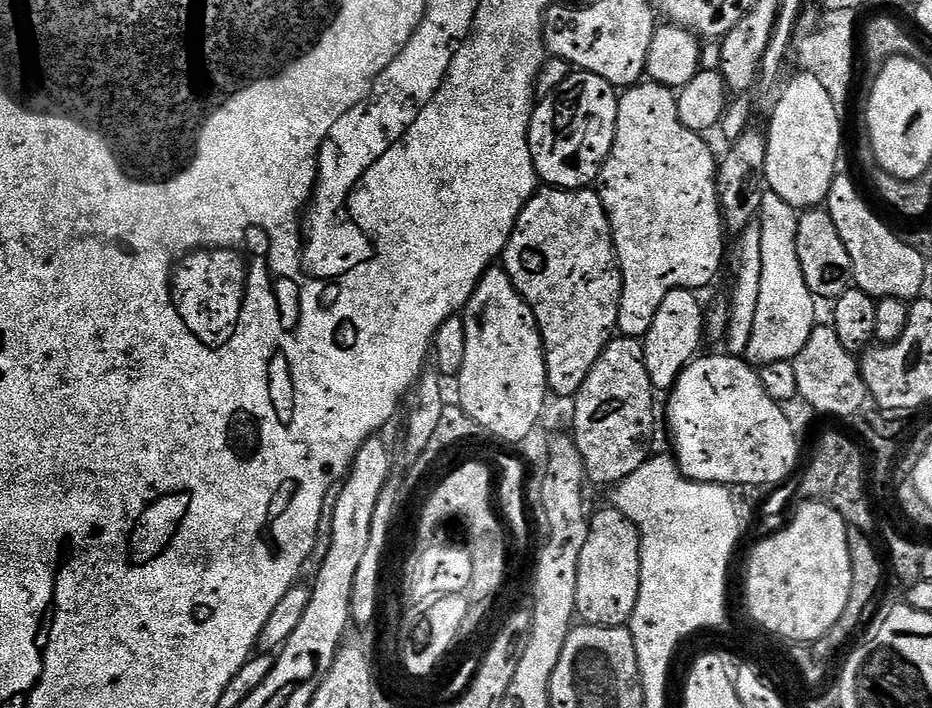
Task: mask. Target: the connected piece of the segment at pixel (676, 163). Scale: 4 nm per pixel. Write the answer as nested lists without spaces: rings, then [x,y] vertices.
[[[637,82],[627,90],[619,93],[618,102],[618,126],[614,134],[614,146],[606,158],[598,177],[598,191],[600,200],[604,203],[604,209],[608,215],[608,221],[612,227],[612,243],[616,246],[616,259],[620,266],[620,277],[624,283],[624,289],[620,295],[620,313],[616,323],[620,336],[642,338],[650,330],[650,322],[654,322],[654,314],[658,314],[658,306],[662,306],[662,298],[670,294],[675,288],[690,288],[701,290],[720,272],[724,264],[724,214],[720,210],[720,195],[716,189],[716,174],[718,171],[718,156],[712,153],[712,148],[707,144],[705,137],[699,132],[688,129],[683,125],[679,117],[679,102],[677,93],[673,89],[655,82]]]

